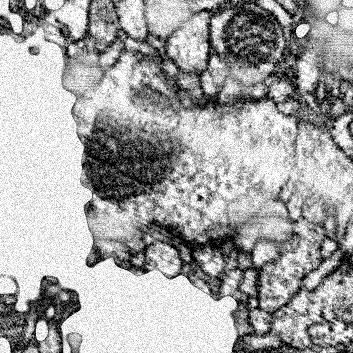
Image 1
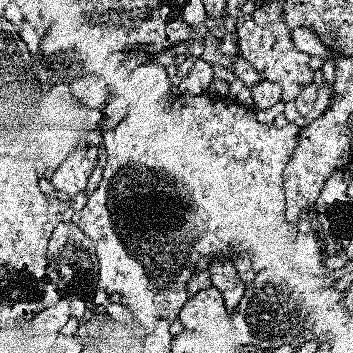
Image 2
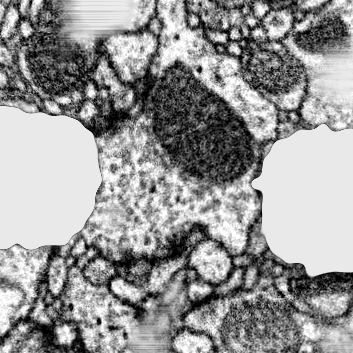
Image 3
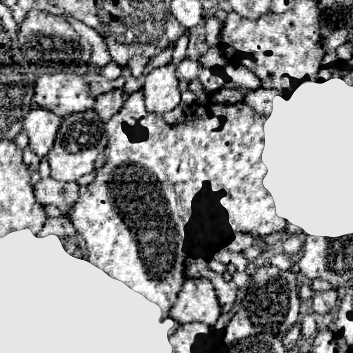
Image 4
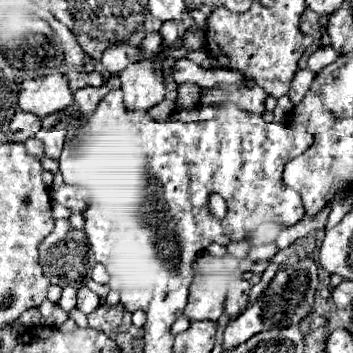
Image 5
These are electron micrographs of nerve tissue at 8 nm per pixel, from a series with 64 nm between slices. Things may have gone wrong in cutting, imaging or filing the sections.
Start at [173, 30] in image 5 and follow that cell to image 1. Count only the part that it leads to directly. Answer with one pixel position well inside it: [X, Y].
[162, 259]

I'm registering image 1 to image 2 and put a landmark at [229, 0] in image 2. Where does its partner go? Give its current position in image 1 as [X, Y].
[252, 329]

